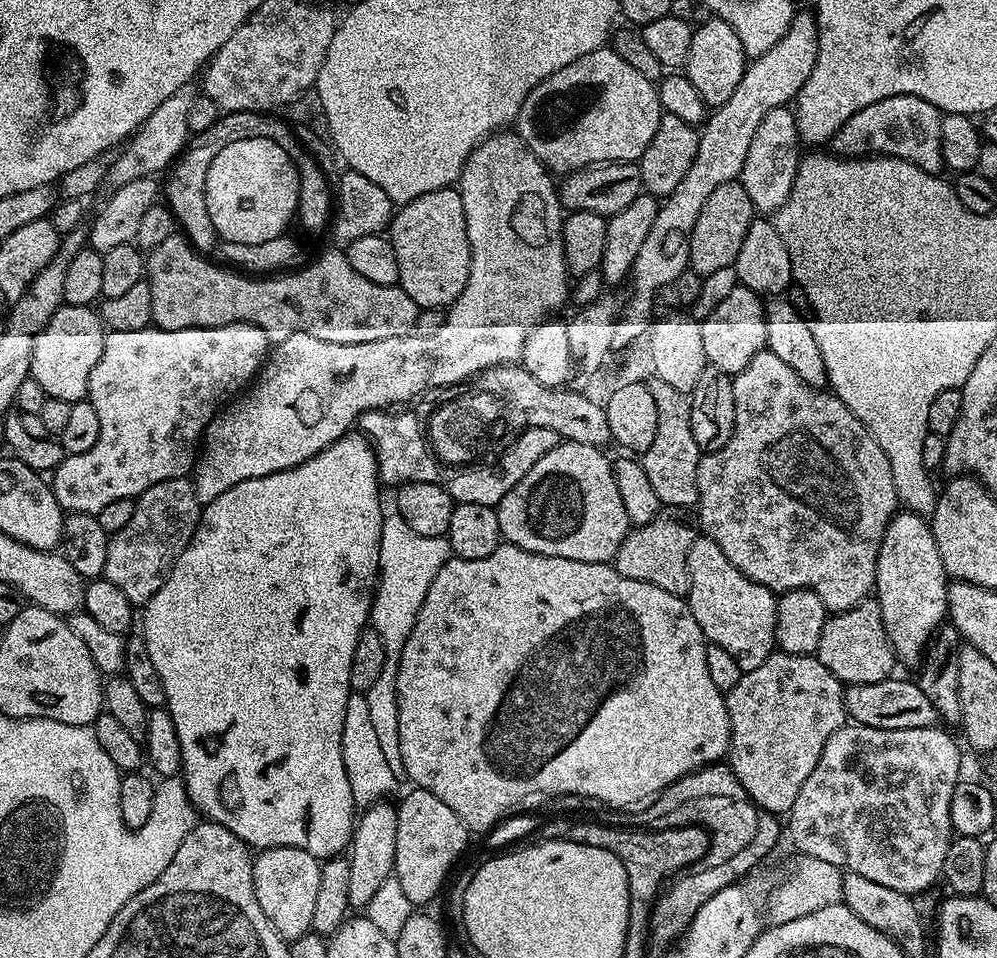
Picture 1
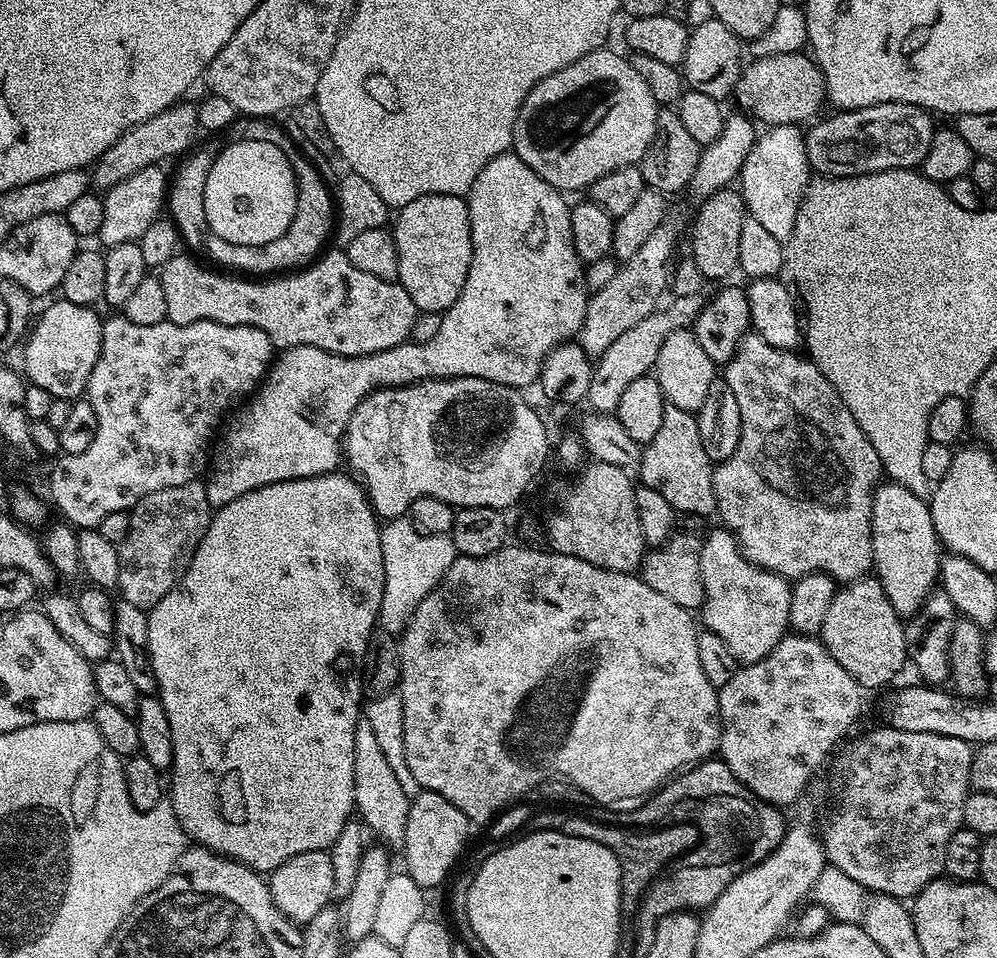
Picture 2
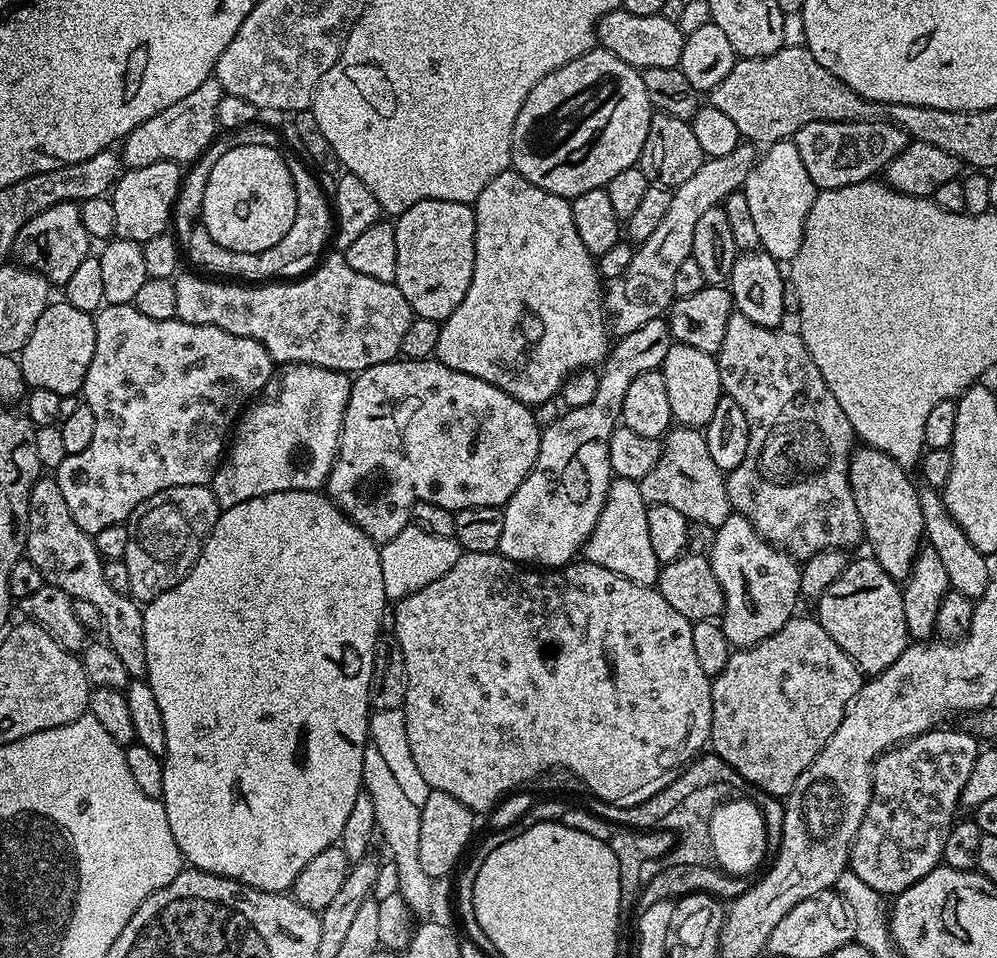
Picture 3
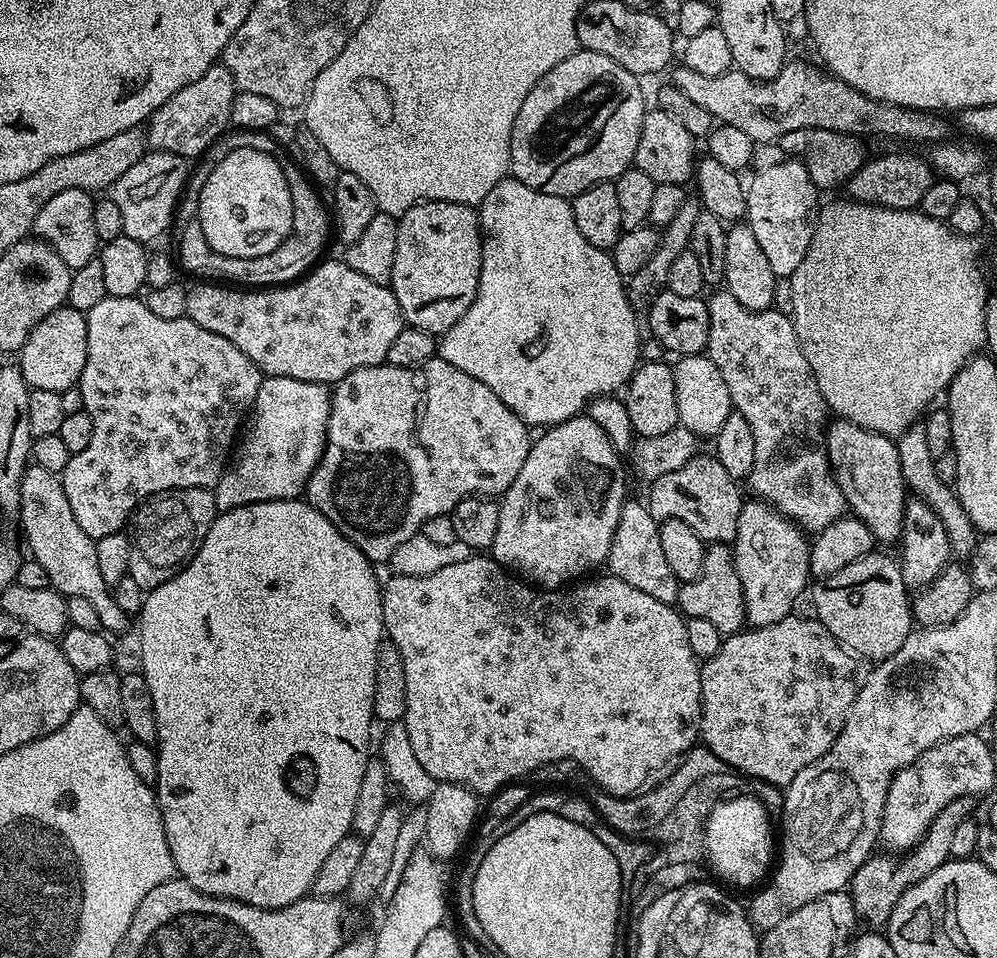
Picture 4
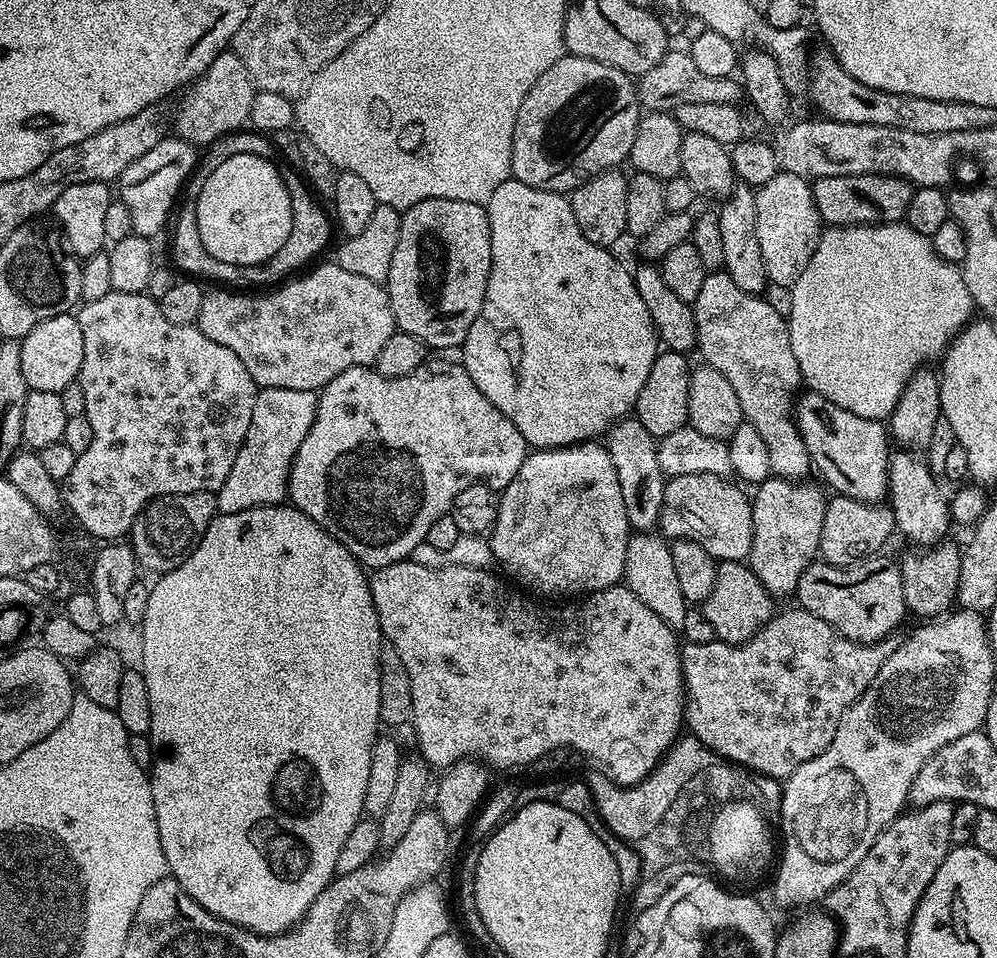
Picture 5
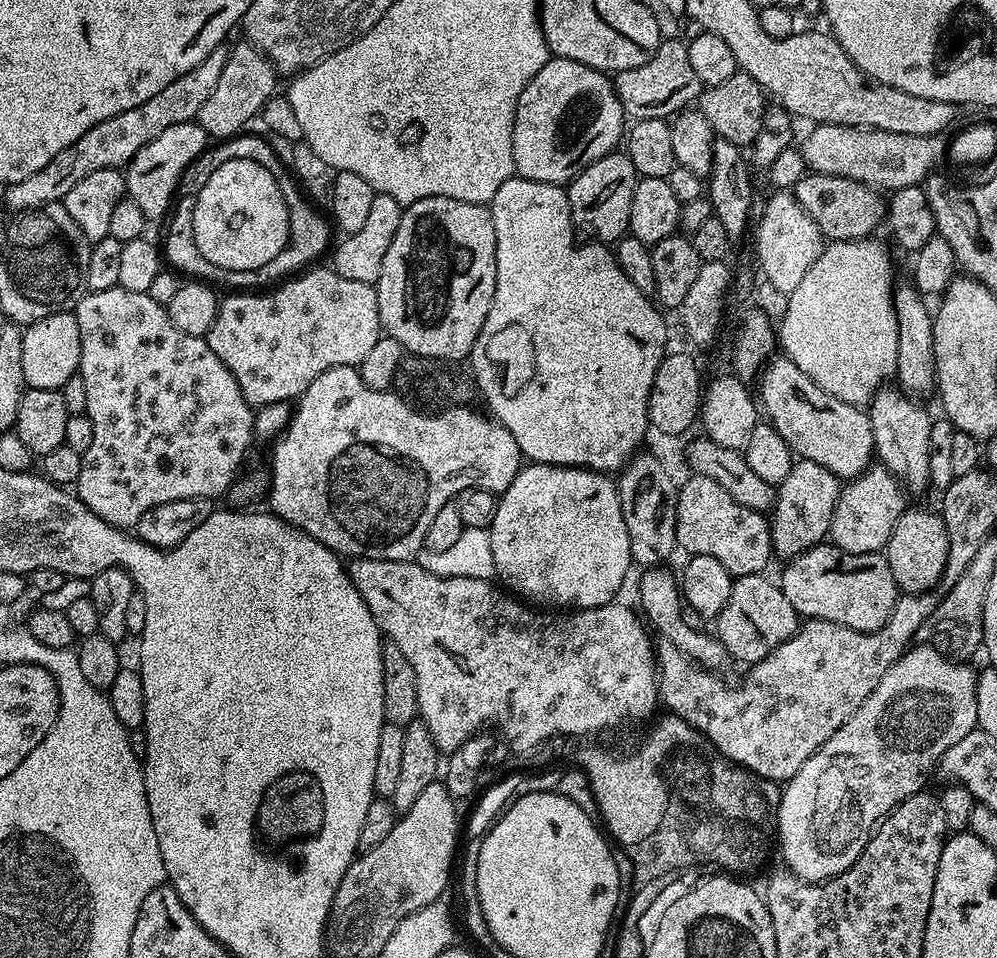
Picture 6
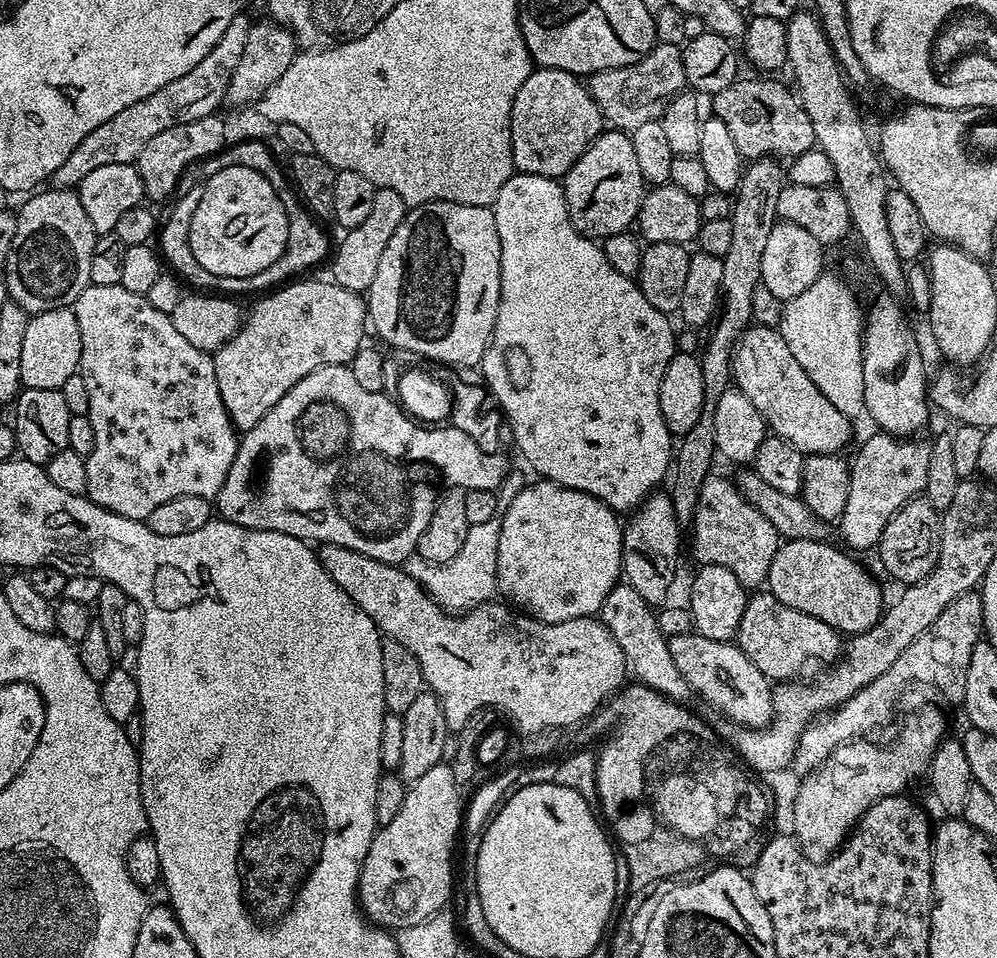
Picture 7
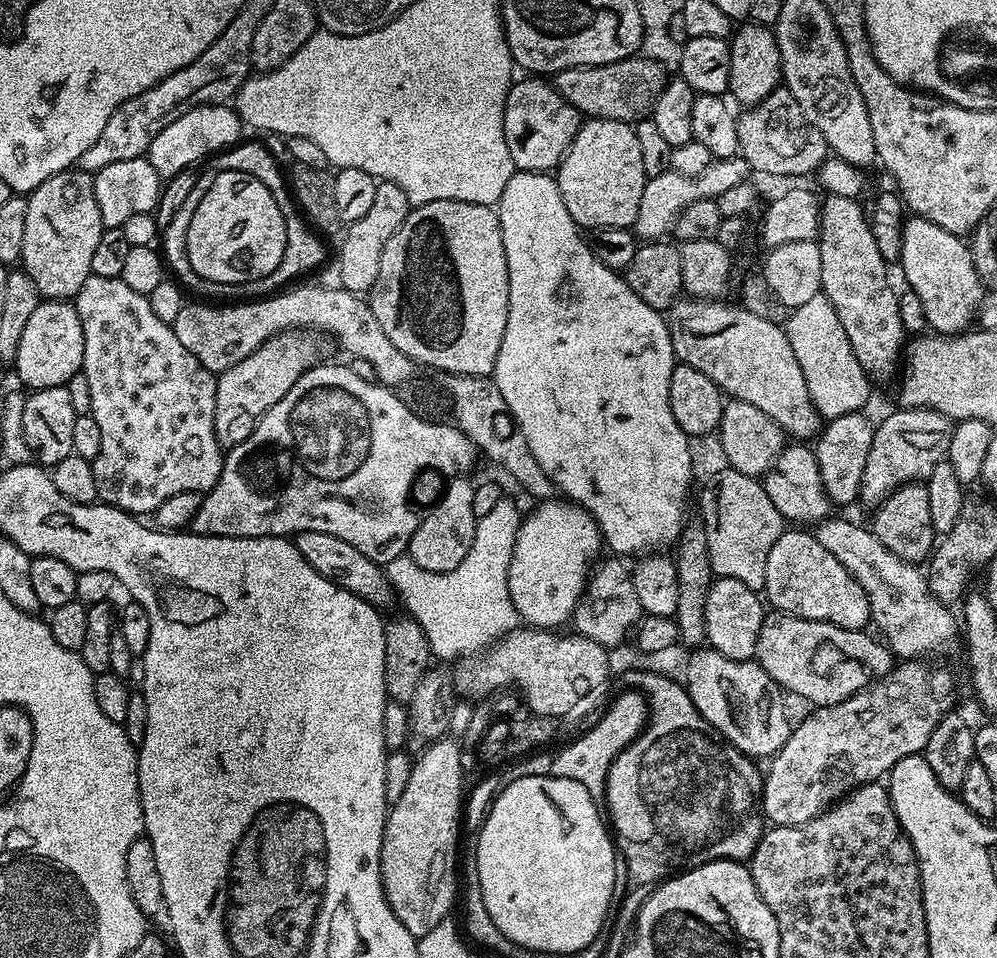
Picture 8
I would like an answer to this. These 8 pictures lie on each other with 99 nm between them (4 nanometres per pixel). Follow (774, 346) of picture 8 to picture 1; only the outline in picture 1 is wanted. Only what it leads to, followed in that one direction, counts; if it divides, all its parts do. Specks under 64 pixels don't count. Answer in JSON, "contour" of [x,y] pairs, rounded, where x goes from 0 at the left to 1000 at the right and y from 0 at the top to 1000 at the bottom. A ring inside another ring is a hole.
{"contour":[[[910,532],[900,533],[889,549],[885,570],[881,574],[879,588],[879,613],[877,624],[885,633],[885,649],[899,680],[900,690],[918,694],[927,684],[936,664],[951,642],[951,611],[953,602],[945,591],[945,578],[941,578],[941,566],[937,566],[935,548],[928,540]]]}

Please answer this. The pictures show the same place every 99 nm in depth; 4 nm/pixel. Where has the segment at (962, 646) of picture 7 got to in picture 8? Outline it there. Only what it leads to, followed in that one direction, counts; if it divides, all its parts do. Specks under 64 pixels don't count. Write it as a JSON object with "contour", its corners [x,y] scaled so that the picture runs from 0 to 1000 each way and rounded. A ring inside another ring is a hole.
{"contour":[[[926,688],[921,689],[908,689],[900,692],[895,700],[890,706],[885,707],[866,718],[863,722],[858,722],[853,729],[849,729],[845,733],[841,733],[837,737],[828,737],[827,739],[818,739],[814,744],[803,754],[802,757],[795,759],[790,765],[788,775],[784,779],[784,783],[780,783],[777,789],[773,790],[772,796],[774,797],[768,802],[768,809],[765,811],[764,824],[764,852],[771,861],[774,862],[796,862],[797,860],[807,860],[812,858],[816,853],[822,851],[827,847],[828,838],[826,839],[826,831],[822,828],[822,822],[826,818],[826,813],[829,812],[830,806],[835,806],[840,802],[843,806],[848,806],[853,813],[859,814],[860,819],[874,818],[882,815],[884,812],[890,811],[891,807],[895,805],[895,801],[901,795],[905,795],[905,791],[910,789],[918,789],[926,786],[929,775],[933,775],[933,766],[937,766],[937,758],[941,758],[941,754],[946,749],[949,744],[956,742],[959,731],[959,714],[955,711],[955,706],[947,697],[934,697],[934,692],[928,691]]]}

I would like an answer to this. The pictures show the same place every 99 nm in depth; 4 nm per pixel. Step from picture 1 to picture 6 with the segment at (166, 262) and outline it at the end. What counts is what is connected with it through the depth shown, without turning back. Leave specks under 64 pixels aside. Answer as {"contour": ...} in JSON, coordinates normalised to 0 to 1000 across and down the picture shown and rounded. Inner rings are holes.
{"contour":[[[314,279],[304,286],[297,286],[286,291],[280,299],[272,302],[273,309],[265,309],[269,307],[229,307],[226,313],[224,310],[218,316],[217,331],[211,340],[207,354],[211,365],[215,365],[215,370],[219,370],[219,374],[223,374],[223,378],[229,383],[231,390],[235,390],[235,395],[243,407],[243,415],[247,415],[249,422],[264,424],[296,419],[309,406],[311,399],[315,399],[315,395],[319,395],[319,390],[339,382],[347,382],[348,384],[359,382],[363,378],[363,374],[367,374],[367,368],[375,362],[375,357],[379,357],[379,353],[383,350],[381,329],[379,328],[379,307],[376,300],[367,294],[354,294],[352,290],[343,290],[343,286],[334,284],[332,279],[321,279]]]}

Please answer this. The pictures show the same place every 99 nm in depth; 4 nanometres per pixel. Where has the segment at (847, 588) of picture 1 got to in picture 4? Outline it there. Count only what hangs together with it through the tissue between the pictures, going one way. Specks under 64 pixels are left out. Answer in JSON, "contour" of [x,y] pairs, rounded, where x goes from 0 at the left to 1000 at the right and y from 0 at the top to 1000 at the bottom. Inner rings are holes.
{"contour":[[[728,303],[718,304],[722,305],[716,306],[714,310],[709,310],[708,313],[710,331],[712,332],[712,349],[710,350],[708,370],[716,378],[716,382],[720,382],[720,390],[724,390],[725,397],[728,398],[728,407],[732,407],[735,427],[742,430],[744,436],[748,436],[748,441],[752,441],[752,449],[756,449],[756,486],[754,487],[754,494],[748,499],[748,505],[754,508],[753,517],[755,519],[767,522],[774,529],[779,530],[784,538],[801,547],[807,556],[817,557],[822,555],[841,541],[848,539],[849,527],[845,511],[835,497],[835,487],[830,481],[830,467],[827,463],[828,444],[832,438],[832,427],[830,421],[824,415],[824,407],[820,407],[820,399],[808,378],[808,370],[804,370],[804,361],[800,357],[798,341],[794,339],[791,331],[786,330],[782,326],[777,324],[769,326],[748,324],[748,319],[744,319],[744,315],[740,315],[740,311],[736,311],[736,307],[732,307]]]}

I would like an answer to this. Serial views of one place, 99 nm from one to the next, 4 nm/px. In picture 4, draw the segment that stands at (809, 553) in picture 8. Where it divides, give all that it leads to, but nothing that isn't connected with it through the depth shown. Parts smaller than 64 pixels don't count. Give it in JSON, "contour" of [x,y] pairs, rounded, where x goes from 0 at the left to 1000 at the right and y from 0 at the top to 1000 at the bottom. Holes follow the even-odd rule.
{"contour":[[[876,574],[871,579],[861,582],[861,587],[853,587],[853,591],[847,592],[845,595],[841,595],[841,599],[832,599],[825,603],[819,604],[817,609],[813,611],[812,622],[814,618],[814,630],[818,634],[816,638],[817,646],[824,649],[824,653],[828,653],[828,658],[832,658],[832,662],[837,662],[837,666],[842,672],[847,673],[852,681],[866,687],[871,691],[882,691],[893,687],[897,683],[901,683],[901,678],[905,675],[905,670],[909,670],[911,663],[917,659],[917,648],[915,646],[915,633],[913,629],[913,616],[905,608],[905,599],[903,598],[902,588],[898,584],[895,585],[891,580],[886,580],[882,574]]]}

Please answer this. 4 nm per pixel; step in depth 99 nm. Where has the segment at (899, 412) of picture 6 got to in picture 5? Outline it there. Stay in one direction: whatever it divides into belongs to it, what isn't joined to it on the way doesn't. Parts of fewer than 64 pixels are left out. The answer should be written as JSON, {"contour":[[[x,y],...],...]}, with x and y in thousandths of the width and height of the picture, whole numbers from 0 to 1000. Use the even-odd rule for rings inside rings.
{"contour":[[[899,470],[892,475],[891,517],[889,522],[897,537],[899,555],[902,558],[907,558],[915,567],[912,569],[918,570],[920,573],[934,572],[935,569],[943,567],[952,558],[951,550],[956,550],[955,528],[949,514],[947,518],[946,511],[943,510],[942,504],[944,505],[944,502],[941,500],[940,494],[935,492],[935,487],[926,475],[915,470]]]}

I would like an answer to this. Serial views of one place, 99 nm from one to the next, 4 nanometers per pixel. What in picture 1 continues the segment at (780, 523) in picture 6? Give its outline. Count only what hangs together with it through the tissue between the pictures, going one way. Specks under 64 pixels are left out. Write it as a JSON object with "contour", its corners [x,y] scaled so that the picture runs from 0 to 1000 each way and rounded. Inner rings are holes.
{"contour":[[[705,557],[699,558],[690,579],[688,629],[707,669],[729,678],[736,686],[736,691],[740,691],[743,703],[764,695],[778,676],[779,625],[779,619],[748,603],[748,599],[744,599],[728,578],[724,578],[724,570],[720,570],[720,566]]]}

